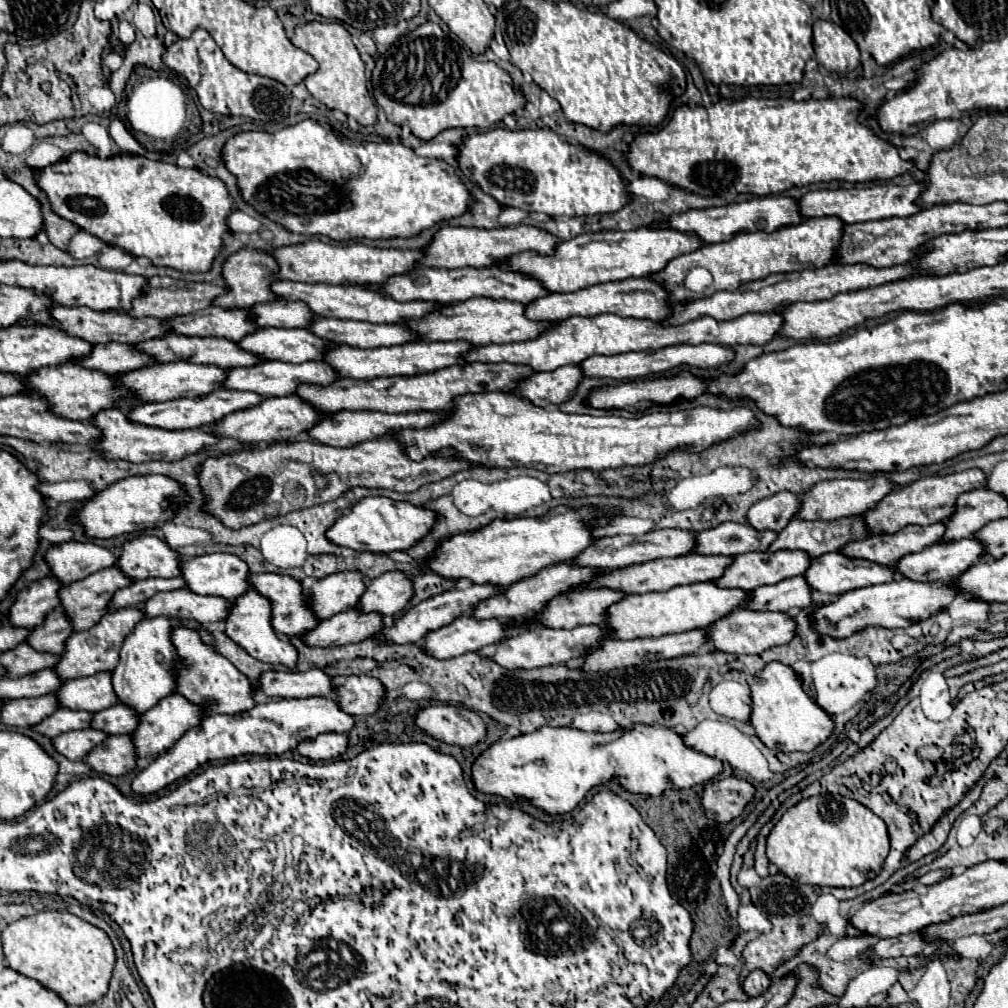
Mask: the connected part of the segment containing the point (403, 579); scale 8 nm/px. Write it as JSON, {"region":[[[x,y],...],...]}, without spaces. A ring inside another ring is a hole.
{"region":[[[384,573],[368,581],[360,601],[360,613],[378,613],[380,617],[392,617],[400,613],[412,597],[412,583],[404,573]]]}

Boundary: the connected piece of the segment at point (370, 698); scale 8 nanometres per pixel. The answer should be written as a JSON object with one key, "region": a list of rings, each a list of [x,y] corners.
{"region":[[[352,675],[344,685],[334,687],[334,695],[340,711],[360,717],[370,715],[378,709],[384,687],[378,683],[378,679],[370,679],[368,675]]]}

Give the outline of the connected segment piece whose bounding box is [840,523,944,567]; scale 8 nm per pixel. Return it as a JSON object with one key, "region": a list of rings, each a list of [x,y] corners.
{"region":[[[934,523],[928,527],[922,525],[910,525],[904,527],[904,531],[898,531],[894,535],[870,535],[866,539],[848,541],[840,553],[850,559],[864,559],[878,565],[894,565],[900,557],[908,553],[918,553],[924,547],[940,541],[944,533],[942,523]]]}

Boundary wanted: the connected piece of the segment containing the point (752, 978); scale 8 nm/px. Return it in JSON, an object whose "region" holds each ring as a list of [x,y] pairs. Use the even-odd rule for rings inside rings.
{"region":[[[760,969],[752,971],[752,973],[744,979],[744,983],[742,983],[742,989],[746,991],[748,997],[758,997],[758,995],[762,995],[768,987],[770,987],[770,979],[768,979],[768,975],[766,975],[764,971],[760,971]]]}

